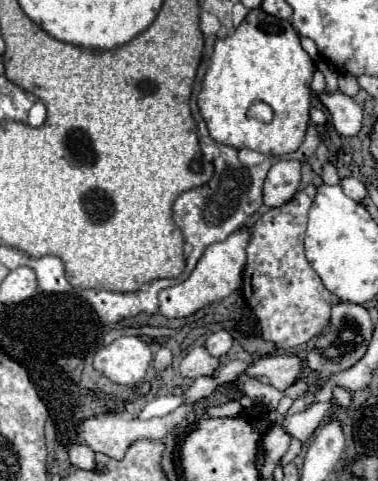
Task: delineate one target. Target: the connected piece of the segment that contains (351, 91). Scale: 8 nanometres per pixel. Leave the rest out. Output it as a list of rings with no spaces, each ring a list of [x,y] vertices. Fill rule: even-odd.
[[[341,74],[339,76],[339,90],[345,94],[345,96],[355,96],[359,92],[359,84],[353,76],[349,74]]]

